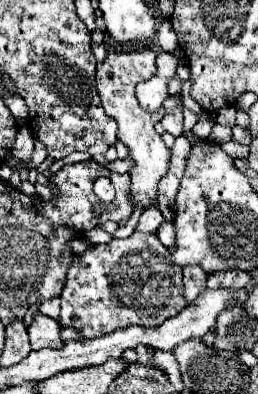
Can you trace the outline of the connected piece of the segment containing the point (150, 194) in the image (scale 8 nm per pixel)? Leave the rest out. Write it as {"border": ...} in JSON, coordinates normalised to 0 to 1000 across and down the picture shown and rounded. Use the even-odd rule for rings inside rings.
{"border":[[[562,114],[523,129],[415,129],[415,145],[376,160],[368,201],[376,201],[376,231],[399,261],[399,277],[415,292],[430,292],[461,312],[453,353],[477,358],[500,373],[500,388],[523,409],[523,424],[500,434],[508,444],[508,485],[516,485],[516,515],[547,530],[570,525],[570,515],[593,515],[609,505],[609,464],[624,449],[640,449],[655,429],[655,398],[663,383],[624,358],[616,338],[601,332],[601,312],[624,307],[632,277],[616,282],[562,282],[531,246],[523,246],[523,216],[547,206],[578,206],[609,185],[601,170],[601,135],[585,114]]]}

